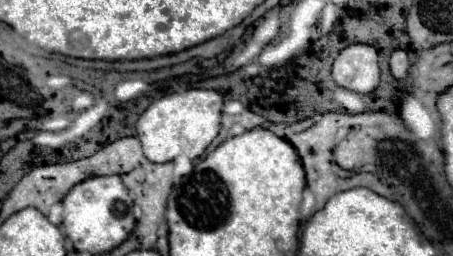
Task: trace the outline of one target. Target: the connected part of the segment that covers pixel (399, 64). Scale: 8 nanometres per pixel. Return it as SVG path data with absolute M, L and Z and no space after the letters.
M394 50L392 56L390 56L390 72L396 80L402 80L408 76L408 68L410 68L410 62L408 62L408 56L404 50Z

